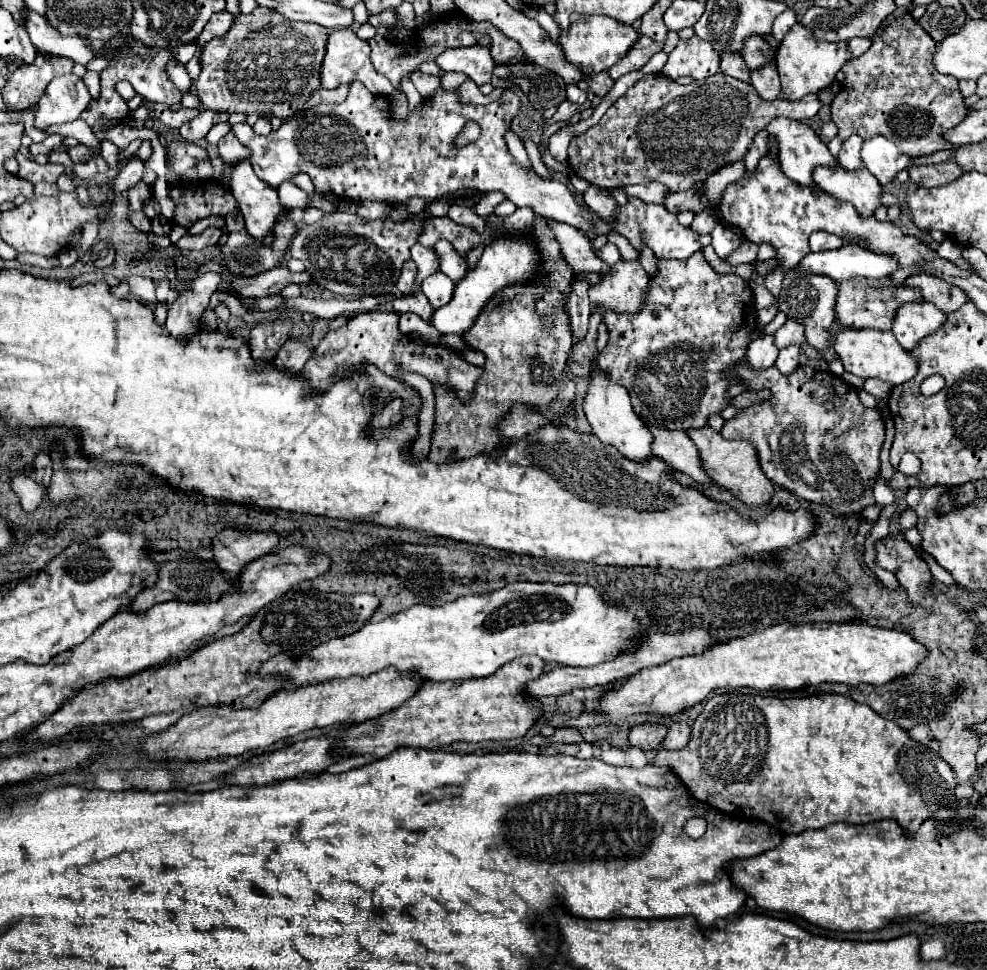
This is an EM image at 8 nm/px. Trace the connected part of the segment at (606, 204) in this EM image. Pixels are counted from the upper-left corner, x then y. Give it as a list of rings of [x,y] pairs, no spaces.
[[[590,185],[588,191],[582,195],[582,201],[592,211],[596,211],[604,221],[612,221],[614,215],[616,215],[616,201],[604,189],[598,189],[598,187]]]

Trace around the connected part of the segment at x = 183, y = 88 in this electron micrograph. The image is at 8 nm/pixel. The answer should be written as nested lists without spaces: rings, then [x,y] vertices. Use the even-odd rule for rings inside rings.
[[[170,59],[170,63],[166,63],[166,75],[170,75],[174,87],[178,87],[180,93],[192,93],[192,77],[178,59]]]

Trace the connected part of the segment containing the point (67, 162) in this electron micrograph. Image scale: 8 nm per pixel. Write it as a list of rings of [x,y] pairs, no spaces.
[[[54,152],[48,157],[48,160],[50,163],[62,164],[66,168],[66,173],[72,174],[74,163],[67,152]]]

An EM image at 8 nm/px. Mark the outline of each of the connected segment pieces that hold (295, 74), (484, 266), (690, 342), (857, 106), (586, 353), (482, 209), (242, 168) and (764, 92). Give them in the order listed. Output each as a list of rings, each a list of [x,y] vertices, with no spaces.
[[[256,7],[250,15],[240,15],[234,19],[230,31],[224,37],[214,37],[202,49],[202,73],[194,81],[196,95],[206,109],[218,113],[272,113],[274,117],[290,117],[304,107],[310,91],[320,87],[320,65],[326,53],[326,37],[320,25],[302,25],[300,21],[284,19],[268,7]]]
[[[502,235],[494,239],[494,243],[490,243],[484,249],[476,269],[470,269],[466,279],[462,279],[462,283],[456,285],[452,301],[432,313],[430,325],[438,329],[442,335],[454,333],[462,337],[464,331],[468,331],[474,325],[474,319],[478,317],[482,307],[498,291],[502,291],[502,287],[510,287],[510,283],[522,283],[522,279],[530,279],[530,275],[534,275],[534,263],[538,263],[538,251],[534,251],[534,247],[530,247],[530,243],[524,241],[526,239],[514,239],[512,235]]]
[[[702,251],[694,253],[690,259],[684,259],[684,261],[660,261],[658,263],[660,267],[660,273],[650,279],[650,287],[648,287],[648,297],[646,297],[646,305],[644,305],[644,311],[638,313],[638,315],[622,315],[622,313],[612,313],[612,311],[606,311],[604,313],[604,323],[608,327],[608,333],[610,333],[610,339],[608,339],[608,345],[604,351],[598,353],[598,367],[602,371],[606,371],[606,375],[610,375],[610,381],[626,387],[630,391],[630,399],[632,399],[632,407],[634,407],[634,413],[646,423],[646,425],[654,425],[654,427],[662,427],[662,429],[670,429],[670,431],[690,431],[694,427],[706,427],[708,425],[708,417],[710,415],[716,415],[720,413],[724,407],[728,407],[732,403],[732,399],[736,395],[740,395],[742,391],[746,391],[746,385],[742,381],[738,381],[738,377],[734,373],[726,373],[726,369],[734,369],[742,359],[744,359],[744,349],[746,345],[750,343],[750,337],[752,333],[756,331],[756,307],[754,307],[754,293],[750,289],[750,285],[738,277],[738,275],[720,275],[716,273],[708,261],[704,259]]]
[[[904,13],[880,35],[872,37],[872,45],[864,55],[848,59],[842,67],[846,73],[844,85],[830,105],[838,139],[844,141],[856,133],[862,139],[886,135],[886,139],[894,139],[898,149],[910,157],[952,149],[942,135],[962,123],[966,105],[958,79],[936,71],[934,49],[934,39],[922,31],[912,13]]]
[[[592,309],[590,315],[590,325],[588,325],[588,335],[584,341],[578,341],[572,347],[570,359],[568,359],[568,369],[570,373],[590,379],[592,369],[594,369],[594,357],[596,357],[596,339],[598,339],[598,325],[602,321],[602,311],[600,309]]]
[[[492,191],[490,195],[482,195],[482,199],[476,203],[474,211],[480,217],[488,217],[494,211],[494,205],[498,205],[500,201],[504,201],[504,195],[498,195],[498,191]]]
[[[242,161],[232,169],[230,189],[244,215],[248,235],[262,245],[274,243],[274,223],[282,213],[286,213],[280,205],[278,191],[266,187],[266,183],[254,175],[248,161]]]
[[[768,63],[766,67],[752,71],[750,83],[758,91],[758,95],[766,101],[774,101],[780,97],[780,79],[778,79],[778,71],[774,63]]]

